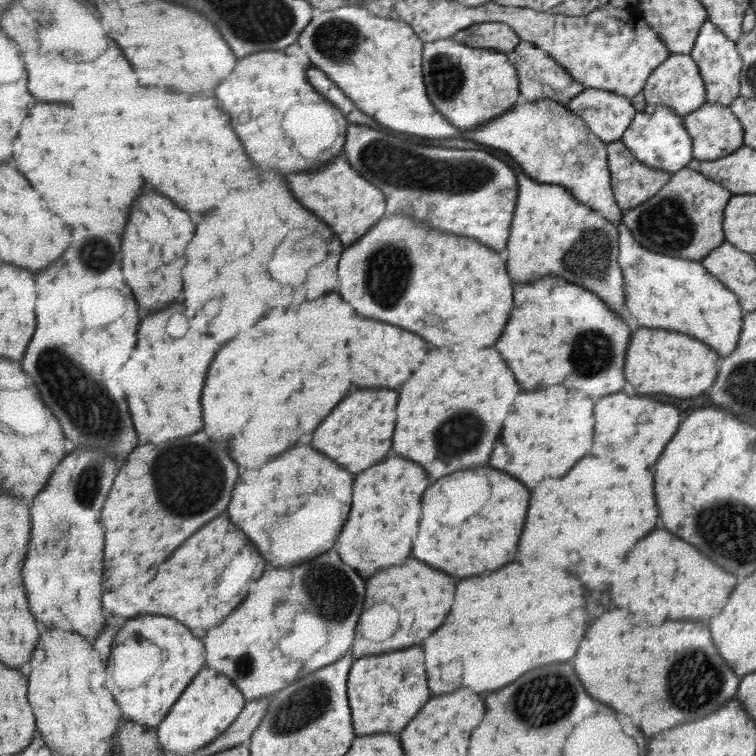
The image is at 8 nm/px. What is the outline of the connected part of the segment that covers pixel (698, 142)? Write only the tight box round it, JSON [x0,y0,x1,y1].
[682,102,743,160]

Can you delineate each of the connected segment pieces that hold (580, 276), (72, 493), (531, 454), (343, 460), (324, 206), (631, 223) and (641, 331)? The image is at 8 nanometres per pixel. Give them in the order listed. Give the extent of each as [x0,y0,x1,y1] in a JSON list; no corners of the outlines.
[[499,152,623,310],[24,448,123,645],[489,388,595,488],[313,388,399,472],[285,154,388,248],[618,167,732,261],[625,328,719,398]]

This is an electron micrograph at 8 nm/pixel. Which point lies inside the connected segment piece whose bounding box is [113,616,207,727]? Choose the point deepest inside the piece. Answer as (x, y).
(183, 655)

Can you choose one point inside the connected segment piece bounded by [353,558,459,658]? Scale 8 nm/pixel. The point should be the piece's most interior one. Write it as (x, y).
(427, 594)

